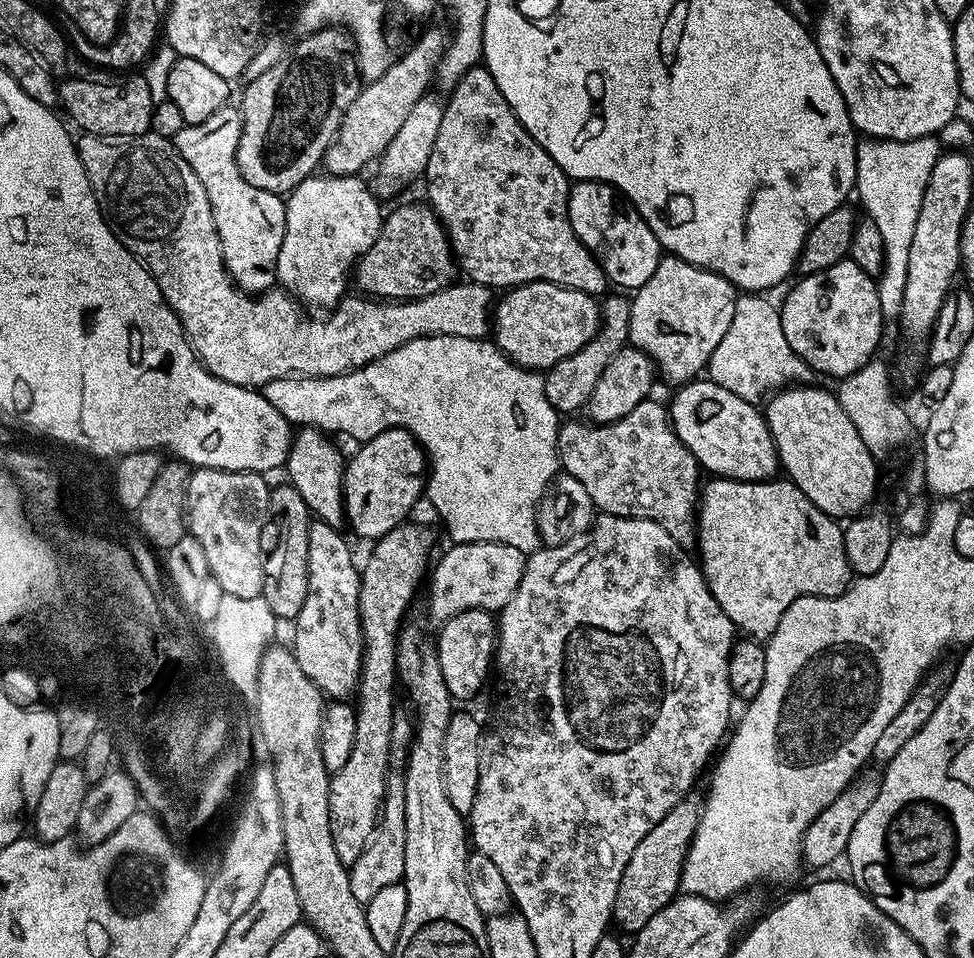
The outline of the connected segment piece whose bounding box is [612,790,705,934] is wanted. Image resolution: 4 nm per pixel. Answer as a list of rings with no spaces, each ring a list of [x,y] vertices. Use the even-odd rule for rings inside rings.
[[[693,790],[683,796],[674,810],[670,810],[670,814],[666,814],[666,818],[662,818],[662,822],[658,822],[658,826],[654,826],[654,830],[650,830],[642,842],[638,842],[634,854],[630,854],[630,862],[626,862],[626,870],[622,870],[622,882],[618,882],[618,894],[614,898],[612,911],[615,927],[620,927],[621,933],[640,932],[642,926],[646,926],[646,922],[650,922],[658,910],[675,900],[681,891],[680,879],[688,847],[692,844],[700,815],[704,812],[705,797],[701,793],[699,796],[698,792]]]

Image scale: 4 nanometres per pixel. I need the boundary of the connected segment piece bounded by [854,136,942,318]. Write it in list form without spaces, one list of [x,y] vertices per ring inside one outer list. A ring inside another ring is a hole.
[[[936,136],[913,140],[877,140],[864,138],[856,145],[855,195],[864,203],[867,219],[878,226],[882,246],[886,246],[886,262],[880,271],[874,291],[880,299],[881,317],[899,317],[902,294],[906,294],[906,266],[910,266],[910,242],[918,210],[922,210],[922,194],[930,174],[942,155],[942,145]]]

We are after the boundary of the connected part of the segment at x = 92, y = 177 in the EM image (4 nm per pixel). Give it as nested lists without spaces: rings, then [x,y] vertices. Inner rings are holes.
[[[149,130],[142,136],[89,136],[81,135],[75,141],[76,153],[86,170],[86,178],[92,187],[92,193],[96,196],[96,201],[100,203],[100,211],[104,214],[104,219],[112,228],[113,234],[126,246],[126,250],[131,256],[136,257],[149,274],[154,278],[158,290],[162,290],[162,298],[174,310],[174,314],[180,319],[180,325],[184,331],[185,338],[190,342],[192,352],[204,364],[204,369],[218,378],[222,382],[230,382],[234,386],[243,388],[263,389],[266,382],[274,382],[274,378],[286,378],[287,376],[337,376],[353,372],[356,368],[366,366],[394,350],[398,350],[408,341],[422,336],[448,336],[460,338],[474,338],[475,340],[485,339],[491,331],[491,313],[494,308],[494,292],[485,284],[474,283],[469,280],[458,280],[452,283],[450,287],[444,287],[434,294],[423,296],[422,299],[407,300],[401,302],[377,302],[372,298],[365,298],[363,295],[352,294],[345,295],[344,299],[327,313],[325,320],[311,320],[304,316],[305,309],[299,300],[294,296],[288,295],[283,290],[269,290],[253,295],[243,292],[232,282],[228,275],[228,268],[222,258],[222,246],[218,242],[218,230],[214,226],[214,214],[210,210],[210,198],[206,198],[206,190],[202,190],[202,182],[198,182],[198,174],[190,170],[190,166],[176,152],[175,143],[169,137],[157,136],[155,132]]]

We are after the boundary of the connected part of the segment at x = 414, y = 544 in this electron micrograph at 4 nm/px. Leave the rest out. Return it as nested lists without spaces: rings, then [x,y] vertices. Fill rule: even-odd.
[[[412,523],[400,524],[388,531],[382,539],[375,541],[368,562],[361,569],[358,614],[364,635],[364,657],[360,667],[360,683],[354,693],[354,750],[350,750],[346,766],[331,773],[328,782],[330,834],[334,838],[334,850],[338,850],[338,858],[342,858],[346,866],[352,865],[360,857],[372,839],[372,833],[376,831],[378,817],[382,812],[384,789],[388,786],[392,762],[392,717],[397,711],[396,647],[400,629],[405,623],[404,615],[407,614],[416,591],[419,588],[421,591],[422,581],[430,568],[428,555],[432,552],[432,532],[420,524]]]

